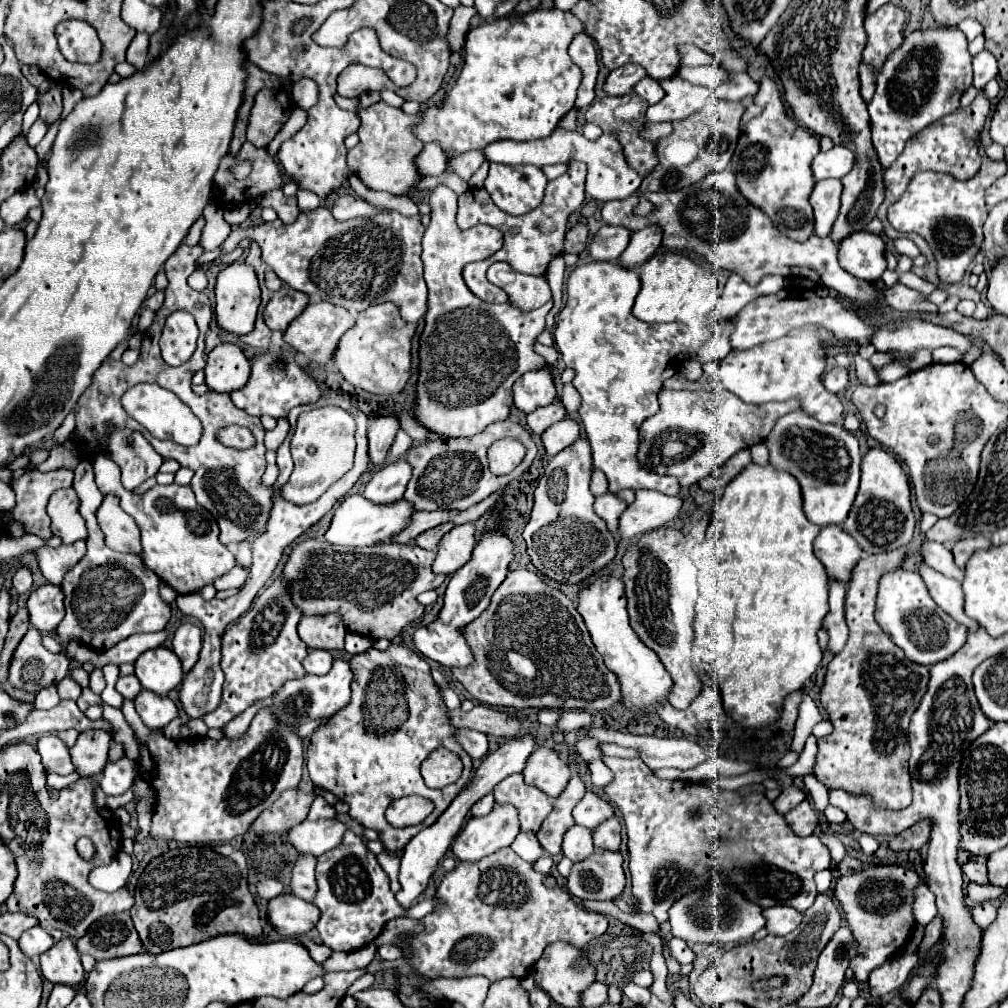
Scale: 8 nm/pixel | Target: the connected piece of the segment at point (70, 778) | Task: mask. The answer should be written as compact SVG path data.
M75 771L75 773L71 773L71 775L61 776L54 773L47 773L47 785L49 787L53 787L53 789L63 789L63 787L67 787L67 785L71 785L71 783L75 783L77 779L81 779L81 775Z

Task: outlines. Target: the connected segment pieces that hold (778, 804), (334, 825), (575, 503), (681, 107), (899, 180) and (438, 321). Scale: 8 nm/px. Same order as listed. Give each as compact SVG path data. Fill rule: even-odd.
M787 787L787 789L783 789L781 791L781 795L777 797L777 801L773 803L775 805L775 809L779 811L779 813L787 813L791 807L795 807L795 805L799 805L803 799L805 799L807 795L805 795L805 791L803 789L799 789L799 787Z
M305 819L303 823L289 829L285 841L293 845L295 851L301 855L319 857L341 841L345 829L347 827L337 819L335 821L327 821L327 819L307 821Z
M583 437L557 453L549 461L535 489L531 519L523 529L531 563L543 575L559 583L579 583L581 579L605 567L617 551L617 541L607 531L605 521L593 511L595 497L589 491L591 469L591 447Z
M671 77L667 81L661 81L661 87L665 89L665 97L657 103L651 105L645 113L645 121L675 121L675 119L685 119L687 115L691 115L693 111L697 111L699 107L703 107L707 95L711 93L711 89L703 87L703 85L693 85L681 77Z
M983 91L977 93L975 101L967 107L967 109L959 109L951 115L945 115L943 119L931 123L929 127L925 127L923 131L915 133L903 153L895 159L895 163L885 171L885 183L887 183L887 195L885 195L885 201L881 203L879 211L877 211L877 217L881 219L883 223L883 233L889 237L889 239L899 239L899 237L907 237L911 239L923 255L927 255L927 259L933 259L931 251L929 251L929 245L927 241L923 241L923 237L915 235L915 233L899 233L895 231L889 221L887 221L887 207L891 203L895 203L895 199L901 197L901 193L905 191L911 175L915 171L943 171L943 173L949 173L951 177L955 177L957 181L967 181L971 177L977 175L979 167L981 167L981 155L979 155L979 139L981 139L981 129L983 129L983 123L989 115L989 109L991 109L991 101L987 99L987 95Z
M437 185L431 191L431 223L423 235L423 265L425 265L425 281L429 287L429 303L425 313L425 327L419 337L419 379L415 387L415 403L413 403L413 417L431 433L439 437L473 437L483 431L489 423L505 421L511 413L513 397L511 387L513 383L527 371L543 369L545 359L535 353L533 345L537 335L545 329L545 315L551 309L551 301L545 303L541 309L525 313L511 307L509 301L501 305L483 303L477 299L463 281L463 267L471 261L481 261L491 257L495 251L501 249L503 237L501 233L486 224L480 224L469 231L461 231L455 223L457 213L457 195L443 185Z

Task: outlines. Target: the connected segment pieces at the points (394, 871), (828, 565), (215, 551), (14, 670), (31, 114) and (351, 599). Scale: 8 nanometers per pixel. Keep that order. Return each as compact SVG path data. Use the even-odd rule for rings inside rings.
M403 849L397 853L393 853L392 855L387 852L376 855L379 864L390 879L390 887L394 894L401 888L398 882L398 872L402 854Z
M825 525L815 537L815 555L821 559L829 575L847 583L853 565L861 557L861 549L841 525Z
M94 454L92 458L95 482L103 495L119 497L121 509L131 515L141 531L141 559L143 563L159 575L159 579L169 585L179 595L195 593L205 585L211 585L219 575L225 575L235 567L235 557L227 547L219 543L219 527L215 517L205 511L195 501L191 487L173 485L155 485L145 495L133 495L123 489L116 472L116 463L109 456Z
M31 627L13 653L9 681L19 689L39 693L49 685L57 685L67 673L69 657L47 651L41 645L41 633Z
M35 101L35 103L31 103L29 105L29 109L25 111L25 119L23 119L23 133L27 133L29 131L29 127L35 123L35 119L39 117L39 103Z
M307 539L293 547L283 575L291 585L293 603L303 611L303 615L341 613L347 631L377 641L393 639L405 625L417 621L423 615L425 607L417 601L417 595L429 589L437 589L445 581L445 575L435 575L431 571L433 559L435 551L427 551L417 545L383 543L375 547L335 547L325 539Z

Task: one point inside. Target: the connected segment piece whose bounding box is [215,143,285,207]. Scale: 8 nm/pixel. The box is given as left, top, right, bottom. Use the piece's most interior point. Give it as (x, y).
(265, 176)

